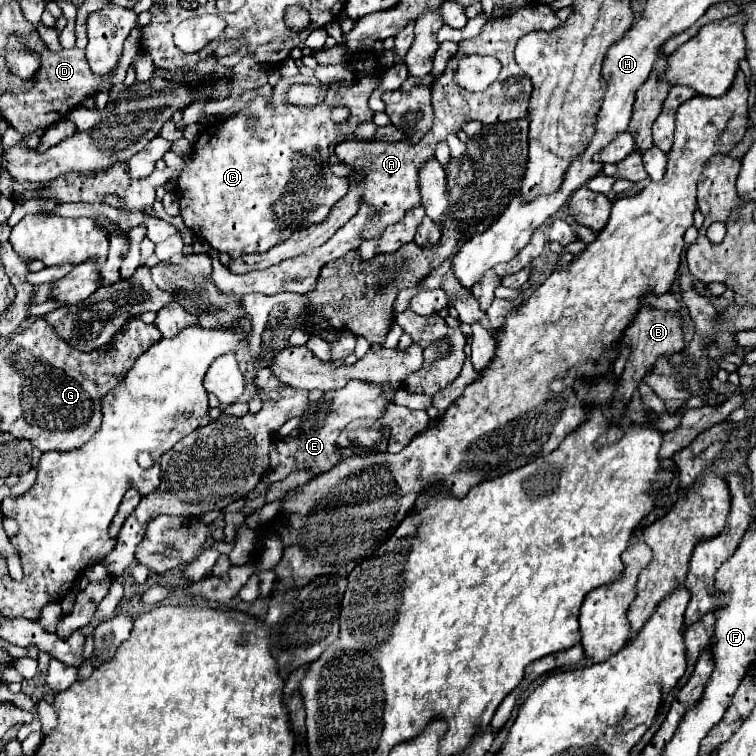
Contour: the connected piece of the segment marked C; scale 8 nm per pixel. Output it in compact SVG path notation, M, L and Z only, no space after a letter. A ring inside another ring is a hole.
M371 69L367 73L355 71L353 83L343 81L335 85L335 99L327 97L325 101L311 107L289 107L289 105L265 107L265 103L261 103L261 97L257 97L249 107L251 113L259 115L259 123L255 127L247 127L245 111L239 111L227 121L207 125L195 143L193 163L177 179L175 193L179 197L181 217L185 225L201 241L207 241L213 249L229 253L233 259L239 259L251 253L265 253L271 247L287 241L293 233L307 229L315 223L321 223L329 215L335 201L345 195L349 185L347 177L333 175L329 165L329 147L337 135L339 137L349 135L355 131L357 123L373 119L367 99L371 91L377 87L377 83L379 83L377 69ZM333 107L347 107L351 111L349 121L335 123L331 119Z

